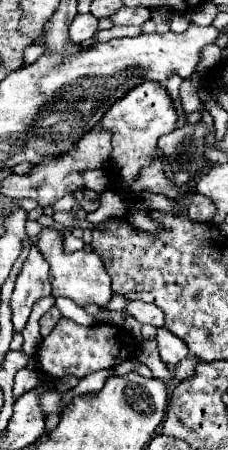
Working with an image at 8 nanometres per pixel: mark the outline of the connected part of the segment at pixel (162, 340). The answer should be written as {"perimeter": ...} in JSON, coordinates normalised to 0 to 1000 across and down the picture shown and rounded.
{"perimeter":[[[724,727],[697,731],[689,771],[697,771],[706,802],[732,807],[732,811],[776,811],[785,802],[803,802],[829,789],[820,767],[785,749],[768,749],[759,740],[741,740]]]}

